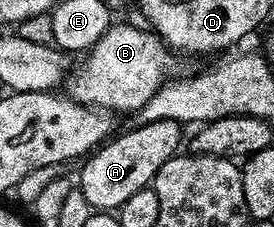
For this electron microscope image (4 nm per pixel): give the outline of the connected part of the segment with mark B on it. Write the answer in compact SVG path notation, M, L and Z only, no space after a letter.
M118 23L111 26L100 38L100 42L92 45L79 59L83 60L79 64L77 61L68 80L69 99L90 108L107 108L115 114L137 113L150 101L152 94L175 79L178 60L174 56L177 55L161 36L142 28Z

